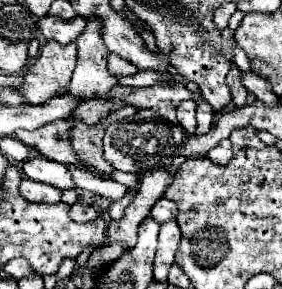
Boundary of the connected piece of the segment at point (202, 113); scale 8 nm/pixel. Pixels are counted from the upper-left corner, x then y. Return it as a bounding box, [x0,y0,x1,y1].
[196,101,214,135]

